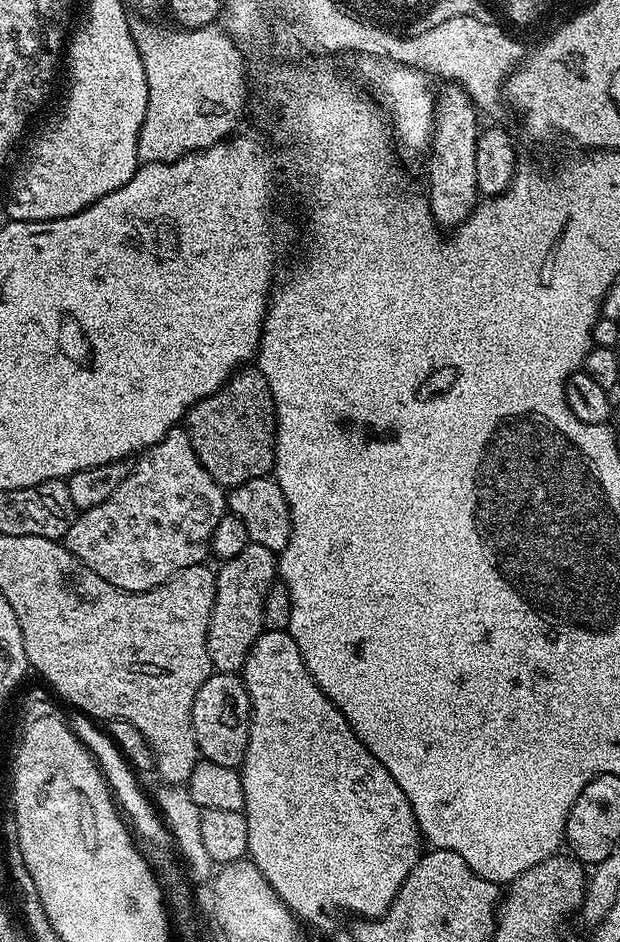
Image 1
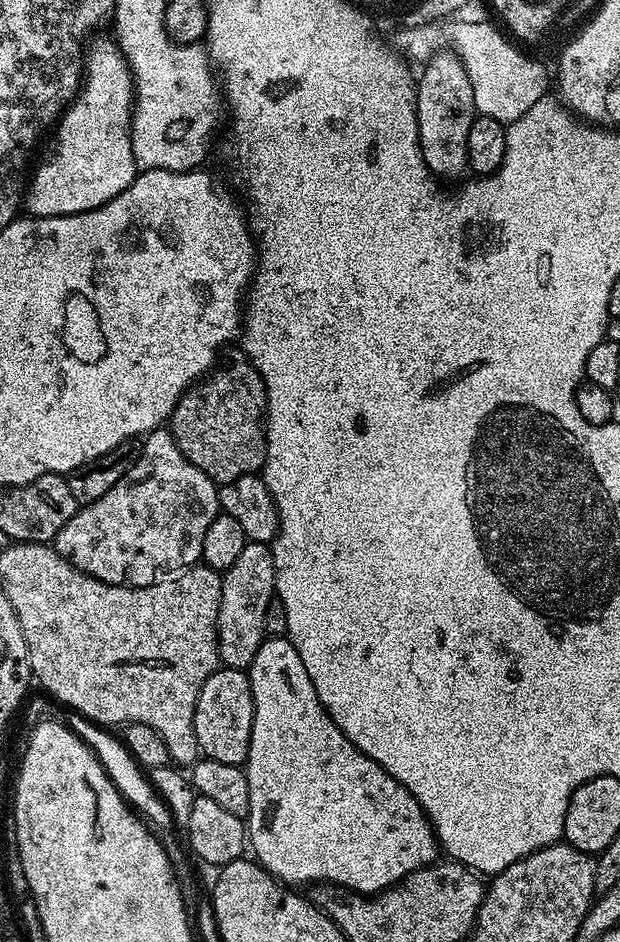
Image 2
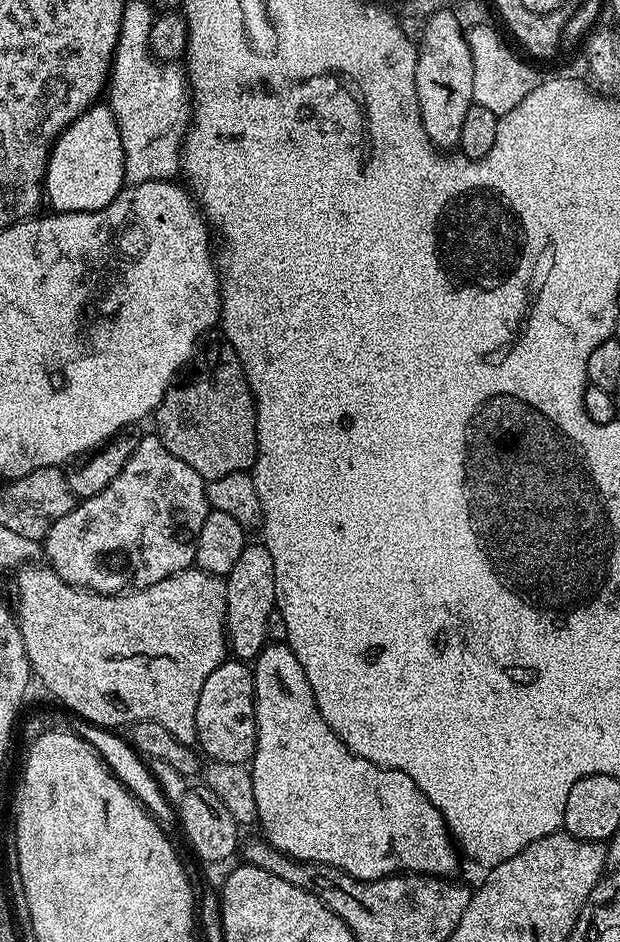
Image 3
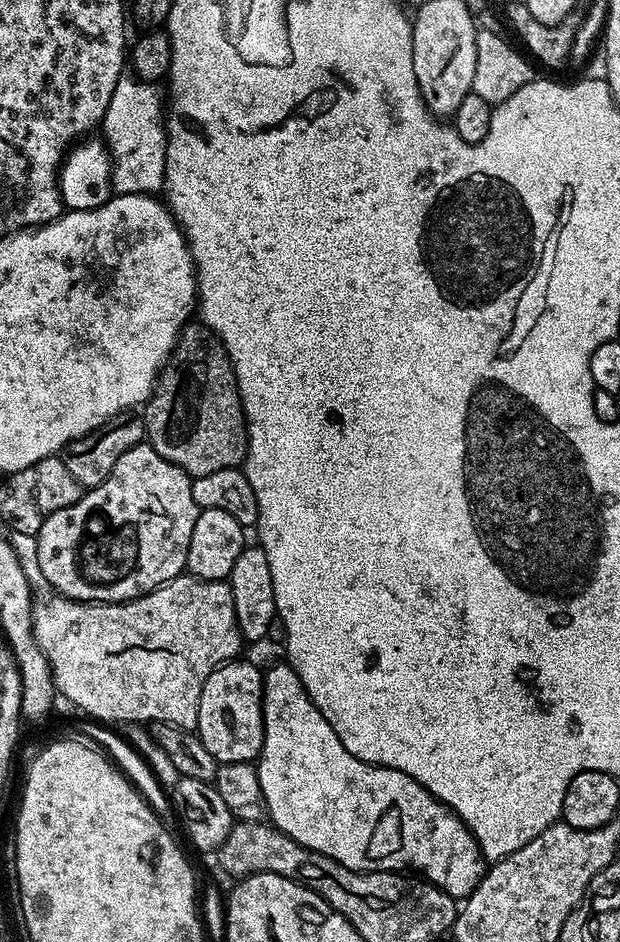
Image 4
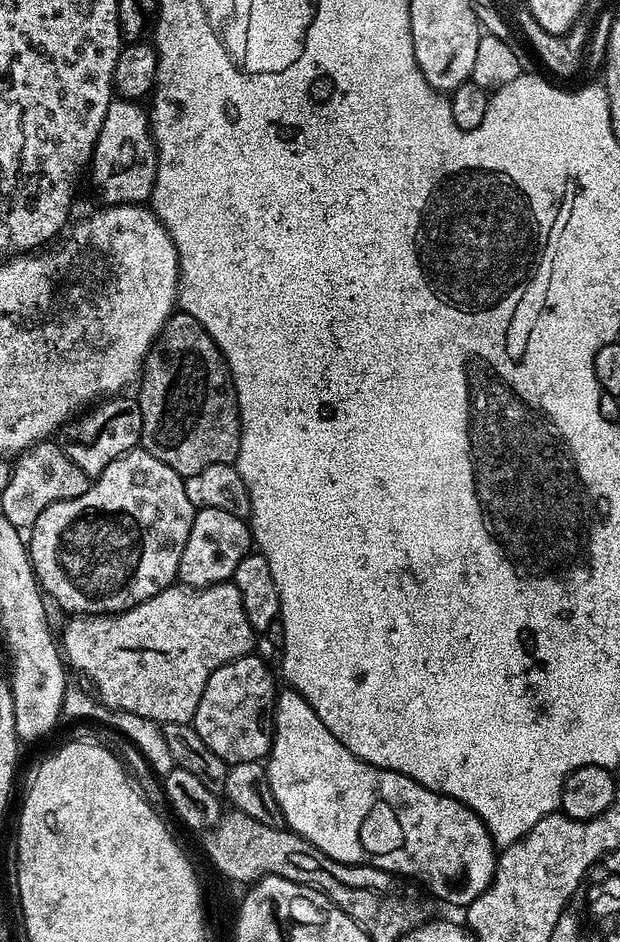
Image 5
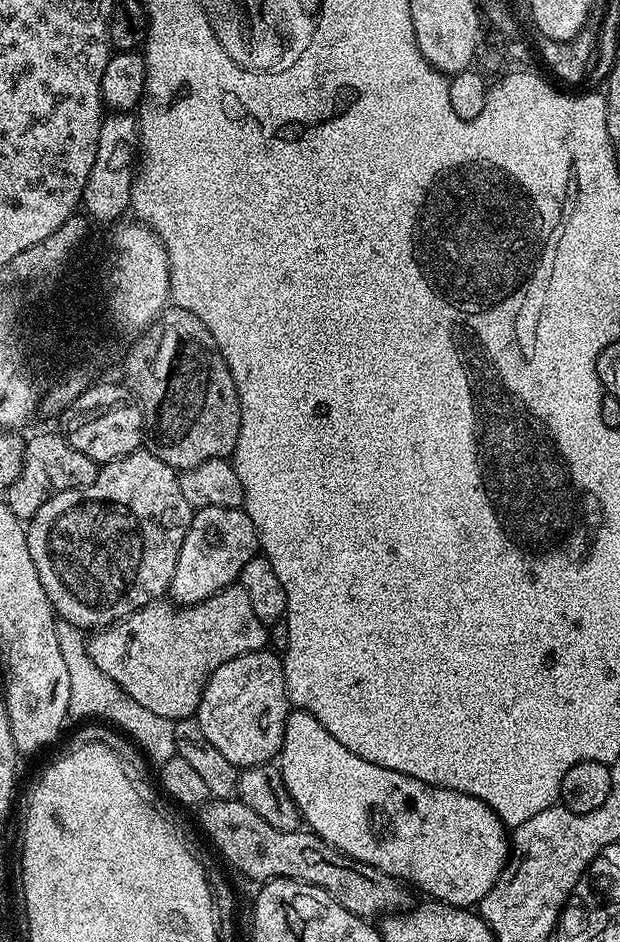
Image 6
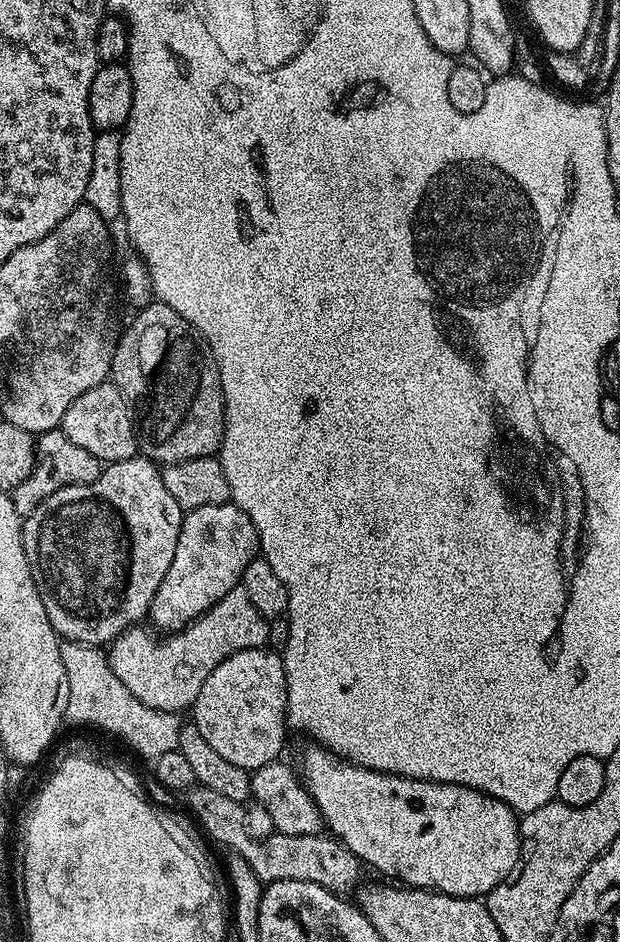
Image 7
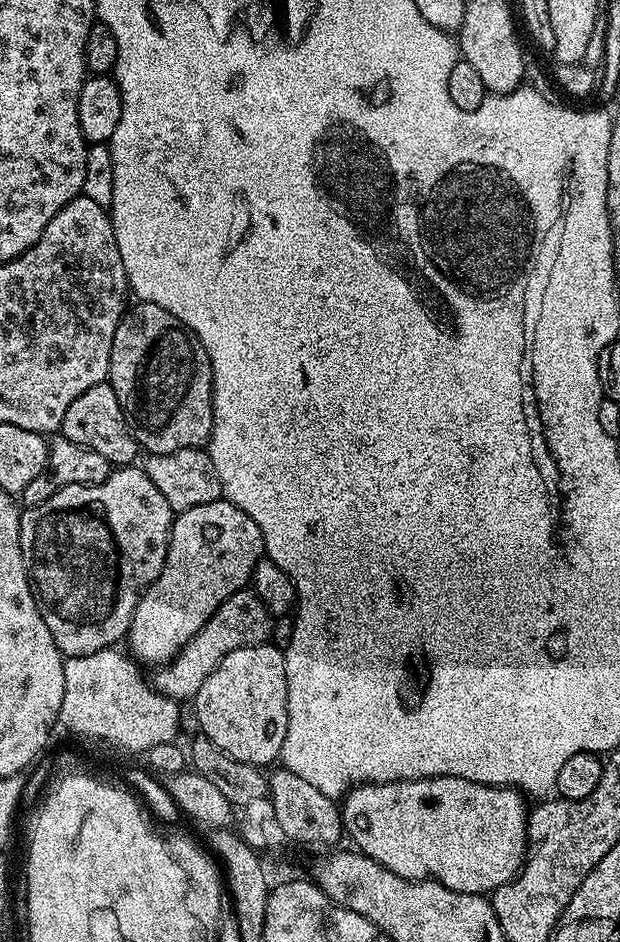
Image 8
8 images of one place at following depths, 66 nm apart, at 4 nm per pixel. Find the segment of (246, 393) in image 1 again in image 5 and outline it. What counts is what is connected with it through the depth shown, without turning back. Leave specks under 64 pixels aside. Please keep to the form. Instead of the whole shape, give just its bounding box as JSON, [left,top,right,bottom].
[138,311,240,477]

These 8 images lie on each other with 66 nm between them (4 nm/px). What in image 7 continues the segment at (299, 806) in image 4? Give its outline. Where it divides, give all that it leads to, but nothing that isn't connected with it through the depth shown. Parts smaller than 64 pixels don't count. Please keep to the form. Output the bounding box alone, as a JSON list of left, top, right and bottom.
[298,747,520,898]

